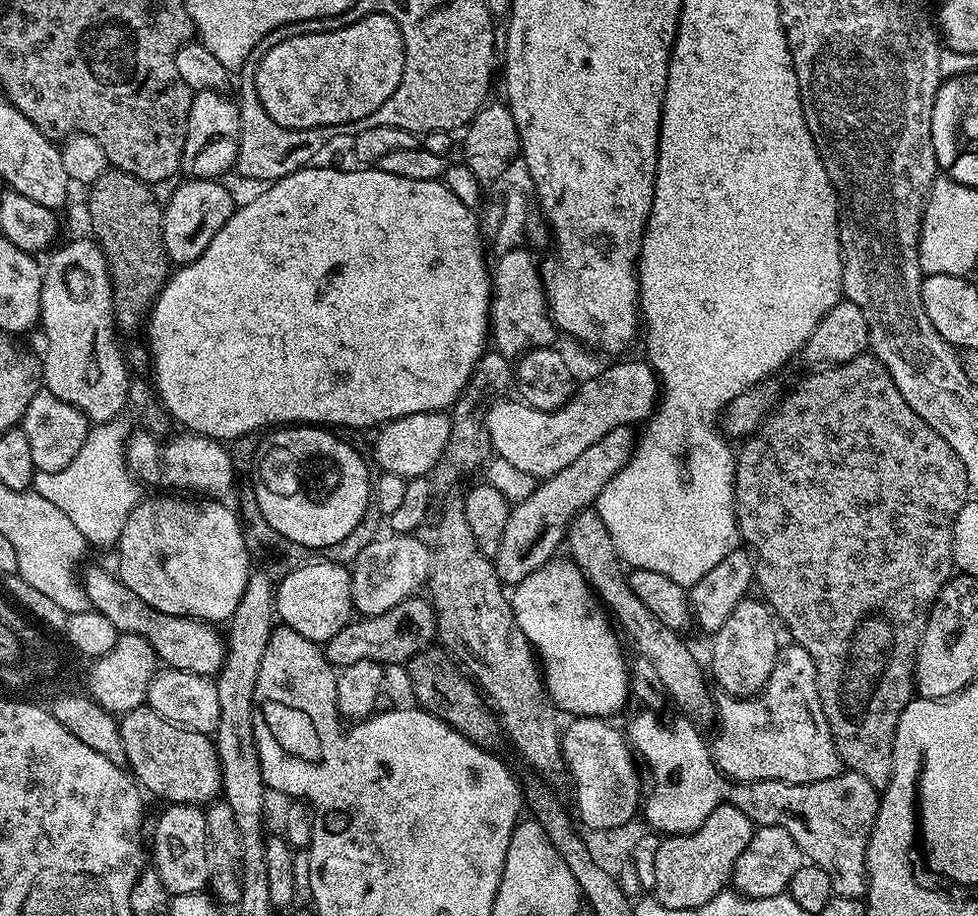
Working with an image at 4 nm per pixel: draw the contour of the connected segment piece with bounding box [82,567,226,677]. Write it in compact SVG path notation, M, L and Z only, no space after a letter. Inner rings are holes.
M85 567L82 572L82 583L88 595L89 605L95 611L106 614L115 626L117 633L138 634L154 646L157 661L167 667L177 668L190 674L202 674L215 677L224 665L226 640L215 632L211 623L202 620L191 620L188 616L167 616L154 606L142 602L134 590L130 590L115 575L112 576L104 568ZM85 571L85 572L84 572ZM165 660L165 661L164 661Z

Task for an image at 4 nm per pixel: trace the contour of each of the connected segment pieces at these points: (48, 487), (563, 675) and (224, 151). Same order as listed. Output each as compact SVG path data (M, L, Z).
M124 418L89 427L82 450L74 454L74 462L70 462L66 470L37 472L32 479L34 491L54 502L54 506L58 506L58 510L62 510L62 514L66 514L66 518L78 526L82 538L93 549L115 549L119 545L126 518L130 518L142 496L137 481L128 470L124 453L129 435L130 427Z
M571 558L560 559L549 560L511 589L510 599L514 618L518 618L518 626L522 626L522 634L526 634L526 638L532 643L539 663L542 665L542 678L549 701L557 709L565 708L572 718L581 716L612 718L608 716L622 711L624 703L630 700L630 660L628 656L624 657L624 648L616 637L617 629L606 615L605 609L594 597L584 571Z
M223 91L197 92L193 95L190 114L186 122L186 142L180 163L180 172L185 177L194 180L215 180L223 177L223 172L233 171L240 141L240 109L235 99L227 100L224 95Z

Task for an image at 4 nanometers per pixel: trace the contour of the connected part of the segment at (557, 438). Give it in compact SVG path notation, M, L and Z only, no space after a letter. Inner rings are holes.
M643 359L623 360L612 362L609 368L590 377L573 391L563 406L549 412L532 408L516 398L497 402L488 412L492 452L522 470L522 474L547 478L558 474L558 470L566 470L582 450L599 442L602 434L610 434L610 430L618 430L618 426L636 426L647 421L662 396L660 378Z

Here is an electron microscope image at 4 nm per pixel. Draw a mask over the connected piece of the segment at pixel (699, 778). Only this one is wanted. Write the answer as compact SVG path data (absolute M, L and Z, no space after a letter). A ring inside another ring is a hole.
M640 710L640 713L637 714L636 717L633 718L632 721L629 722L628 728L626 727L626 739L635 755L639 757L639 759L642 761L644 759L643 767L646 769L648 767L648 772L650 775L652 775L652 789L647 789L646 795L643 797L642 800L642 816L644 812L643 819L646 821L647 827L649 829L655 830L657 833L660 834L667 834L669 836L681 836L682 834L686 834L687 832L693 832L694 830L698 830L698 826L702 826L702 822L706 822L706 818L710 818L710 814L713 812L715 808L718 806L722 806L723 804L729 804L730 806L734 806L738 810L742 810L742 814L746 814L746 818L750 818L752 820L753 825L765 828L766 826L778 826L782 830L786 830L790 834L790 838L794 838L794 842L798 842L798 846L801 850L803 850L805 857L811 863L818 865L822 870L826 870L826 874L830 874L830 886L832 887L832 894L833 896L845 896L846 898L854 898L855 900L867 897L868 894L868 839L872 836L872 827L874 826L874 822L876 821L876 815L878 814L878 810L880 809L880 796L878 795L878 790L874 786L870 786L870 782L866 782L866 778L862 778L857 774L856 772L850 772L847 770L841 771L839 776L835 776L834 778L826 778L825 780L819 780L818 782L810 782L809 784L791 784L790 782L782 782L781 780L755 780L754 782L750 782L749 784L742 784L739 782L733 782L725 773L717 766L715 760L712 758L712 749L709 747L709 745L706 743L704 744L704 740L702 737L700 737L701 729L697 727L697 725L693 724L691 720L688 719L687 716L680 714L677 715L677 720L672 720L669 722L669 724L663 724L662 721L659 720L660 716L657 715L655 711L649 711L649 710Z

